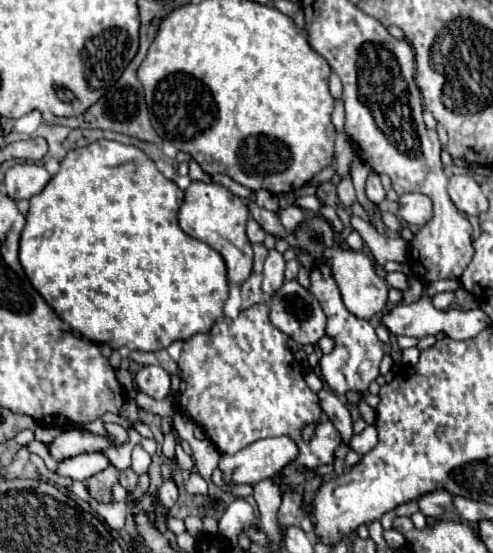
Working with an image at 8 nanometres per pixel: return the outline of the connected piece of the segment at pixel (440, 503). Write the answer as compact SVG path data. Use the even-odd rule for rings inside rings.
M433 490L425 496L419 496L417 498L417 504L419 504L419 510L425 514L425 516L441 516L447 508L447 504L451 506L451 494L447 490Z

